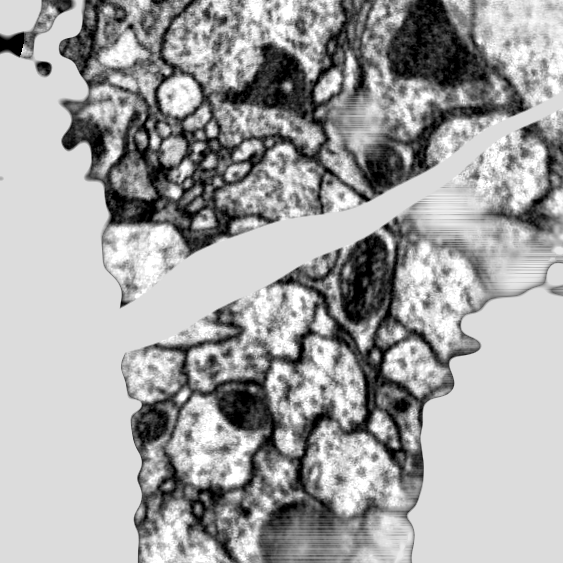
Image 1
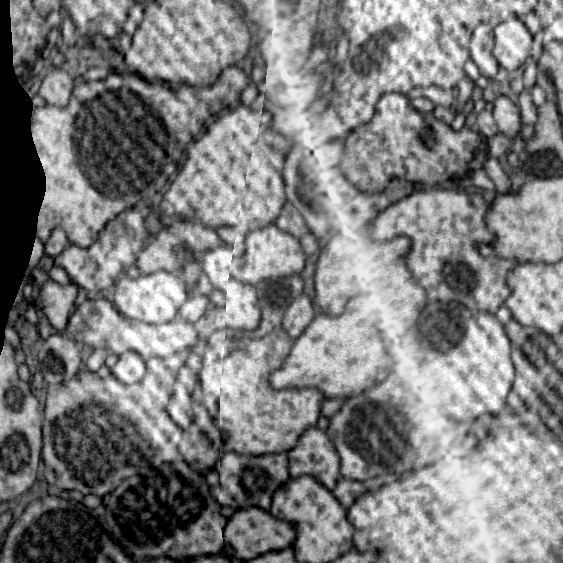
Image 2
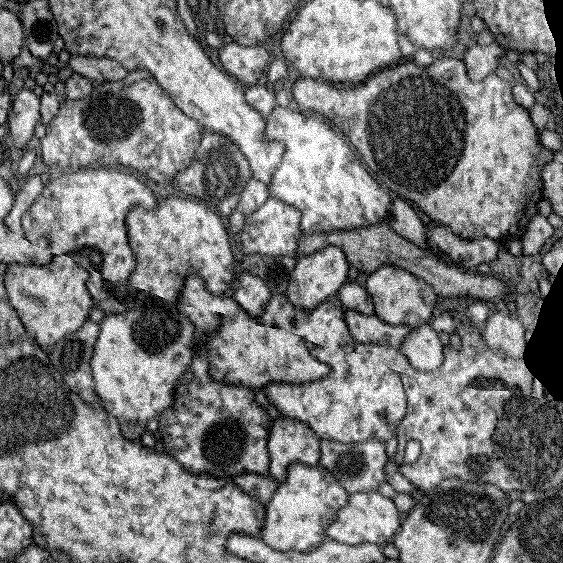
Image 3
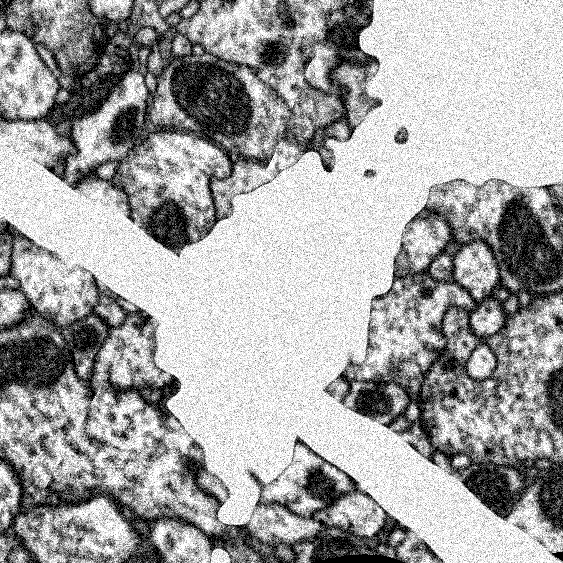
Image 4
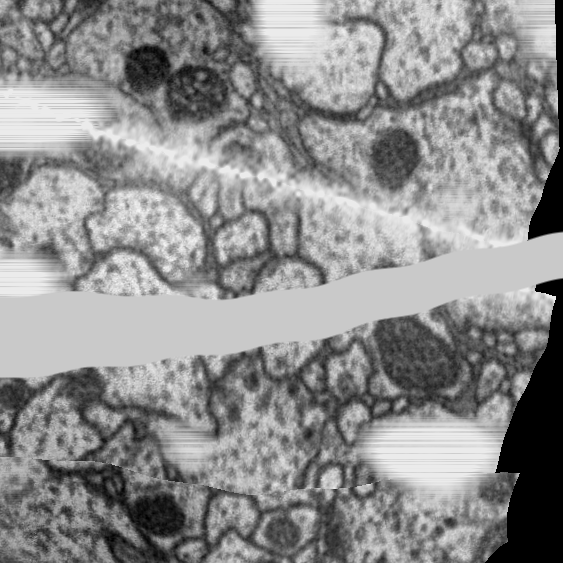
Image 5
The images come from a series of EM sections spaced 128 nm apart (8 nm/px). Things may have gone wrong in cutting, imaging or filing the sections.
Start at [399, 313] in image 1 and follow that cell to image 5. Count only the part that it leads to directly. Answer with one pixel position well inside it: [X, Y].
[343, 227]

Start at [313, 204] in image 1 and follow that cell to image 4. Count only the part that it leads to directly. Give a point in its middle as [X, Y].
[224, 101]

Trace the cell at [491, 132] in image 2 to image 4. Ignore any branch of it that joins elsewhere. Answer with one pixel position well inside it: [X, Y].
[157, 63]

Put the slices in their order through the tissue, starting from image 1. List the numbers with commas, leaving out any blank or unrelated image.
1, 2, 3, 4, 5

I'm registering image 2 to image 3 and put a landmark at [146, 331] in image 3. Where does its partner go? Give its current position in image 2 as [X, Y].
[459, 338]

